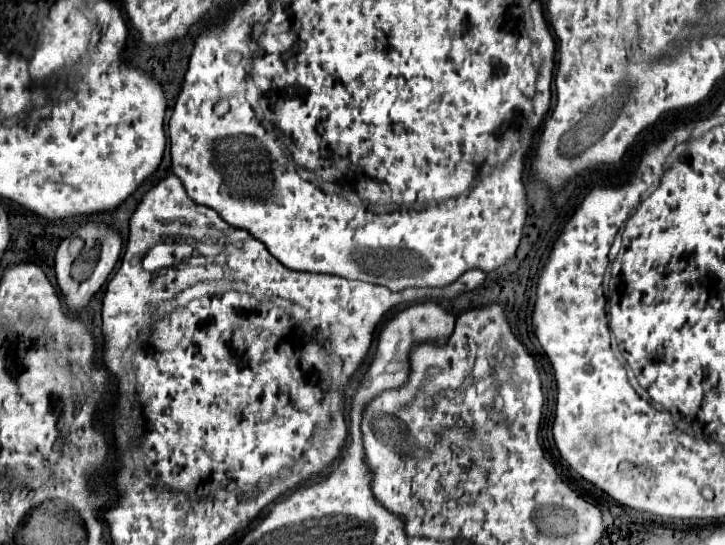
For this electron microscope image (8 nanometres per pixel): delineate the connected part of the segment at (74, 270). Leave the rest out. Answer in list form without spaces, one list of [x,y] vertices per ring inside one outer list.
[[[85,223],[83,227],[77,229],[73,241],[63,241],[59,245],[55,255],[55,277],[71,313],[79,313],[83,307],[89,305],[91,297],[101,289],[109,273],[113,271],[119,253],[121,237],[117,235],[115,229],[109,229],[103,223]]]

